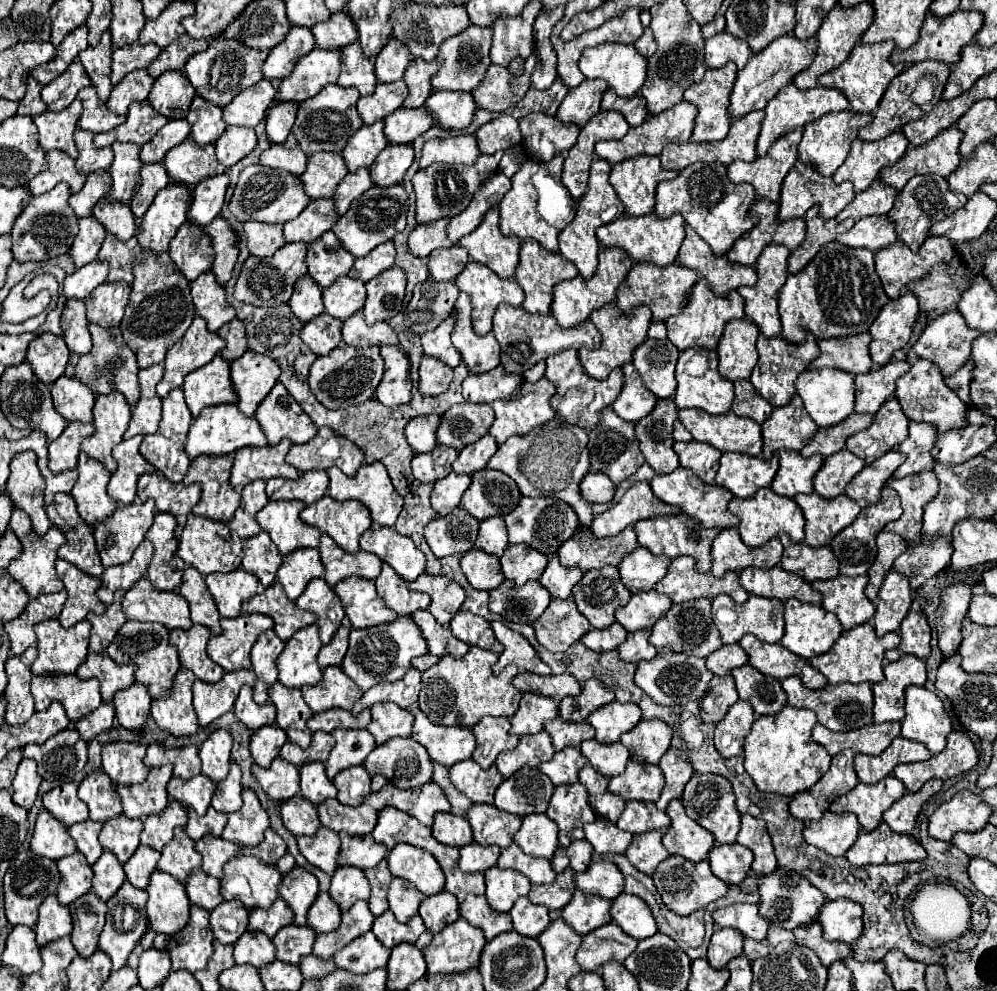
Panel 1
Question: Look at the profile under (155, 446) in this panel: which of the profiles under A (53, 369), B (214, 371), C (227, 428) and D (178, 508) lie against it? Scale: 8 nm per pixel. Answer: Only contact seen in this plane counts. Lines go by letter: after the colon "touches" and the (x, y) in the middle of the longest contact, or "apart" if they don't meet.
A: apart
B: touches (186, 404)
C: touches (186, 440)
D: touches (167, 477)

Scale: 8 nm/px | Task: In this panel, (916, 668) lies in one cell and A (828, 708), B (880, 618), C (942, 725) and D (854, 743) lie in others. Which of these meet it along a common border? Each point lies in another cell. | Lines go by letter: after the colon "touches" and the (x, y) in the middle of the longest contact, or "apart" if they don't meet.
A: touches (872, 702)
B: apart
C: touches (904, 698)
D: touches (886, 721)

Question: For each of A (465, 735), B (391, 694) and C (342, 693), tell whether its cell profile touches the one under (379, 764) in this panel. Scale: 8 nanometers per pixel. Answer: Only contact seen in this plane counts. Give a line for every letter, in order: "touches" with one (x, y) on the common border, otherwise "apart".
A: touches (425, 748)
B: apart
C: apart

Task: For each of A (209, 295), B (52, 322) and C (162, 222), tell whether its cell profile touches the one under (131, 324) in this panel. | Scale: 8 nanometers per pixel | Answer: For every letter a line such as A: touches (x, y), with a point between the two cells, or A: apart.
A: touches (192, 300)
B: apart
C: touches (155, 251)

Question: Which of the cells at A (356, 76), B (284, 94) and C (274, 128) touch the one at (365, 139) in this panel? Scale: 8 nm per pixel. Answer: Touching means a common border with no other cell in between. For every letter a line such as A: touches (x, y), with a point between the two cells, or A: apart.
A: apart
B: apart
C: apart

